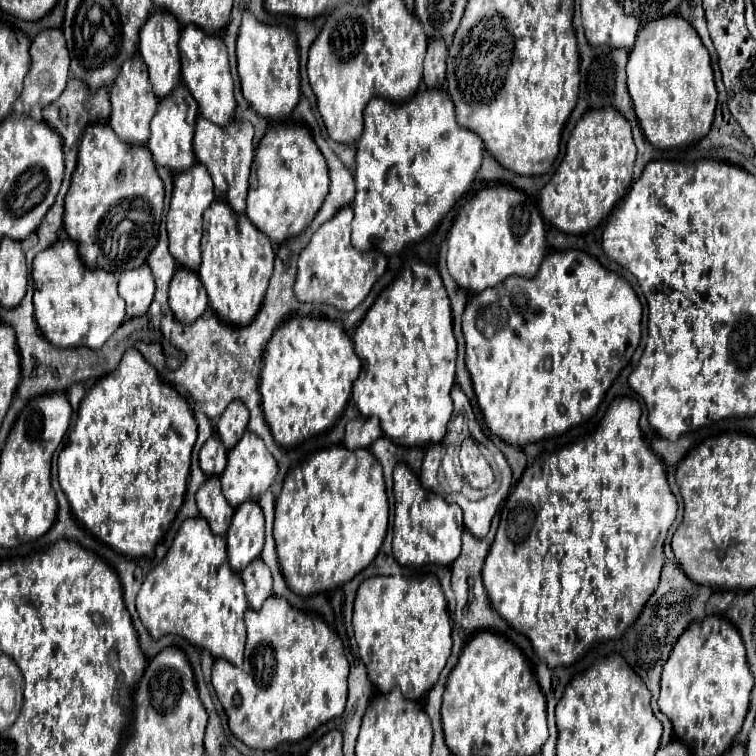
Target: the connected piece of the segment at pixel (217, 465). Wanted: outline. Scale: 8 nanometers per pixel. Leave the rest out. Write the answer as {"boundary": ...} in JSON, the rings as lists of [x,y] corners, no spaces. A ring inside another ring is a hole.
{"boundary":[[[213,435],[205,441],[205,445],[199,451],[199,465],[205,475],[221,475],[227,463],[227,449],[223,443]]]}

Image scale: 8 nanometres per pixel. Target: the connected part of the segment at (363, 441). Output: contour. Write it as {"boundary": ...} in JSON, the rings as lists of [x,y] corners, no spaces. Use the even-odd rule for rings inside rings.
{"boundary":[[[355,417],[345,427],[345,447],[367,449],[377,437],[381,437],[381,423],[377,417]]]}

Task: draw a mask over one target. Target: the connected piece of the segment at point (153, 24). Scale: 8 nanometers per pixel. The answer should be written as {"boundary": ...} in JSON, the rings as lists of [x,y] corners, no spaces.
{"boundary":[[[155,9],[147,19],[147,23],[143,25],[143,29],[139,31],[139,53],[149,69],[149,79],[159,99],[167,97],[167,93],[171,93],[171,89],[179,83],[179,75],[181,75],[179,49],[177,49],[179,33],[181,33],[179,21],[175,21],[175,15],[167,13],[165,9]]]}

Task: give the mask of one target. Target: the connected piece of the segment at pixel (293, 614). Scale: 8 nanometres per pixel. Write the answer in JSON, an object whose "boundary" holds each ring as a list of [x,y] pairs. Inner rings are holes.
{"boundary":[[[267,597],[261,611],[249,609],[245,613],[247,647],[243,665],[231,667],[231,663],[215,659],[211,683],[219,703],[229,719],[231,733],[253,749],[275,749],[279,743],[295,743],[313,733],[319,725],[345,711],[347,703],[347,677],[349,663],[343,653],[343,643],[337,633],[315,613],[295,609],[283,597]]]}

